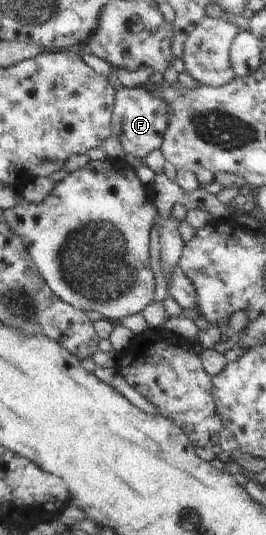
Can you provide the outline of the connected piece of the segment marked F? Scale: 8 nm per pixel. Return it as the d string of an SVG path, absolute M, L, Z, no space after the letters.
M145 87L121 88L116 92L116 108L112 115L112 135L121 140L126 153L143 159L155 149L162 149L168 124L168 102Z

